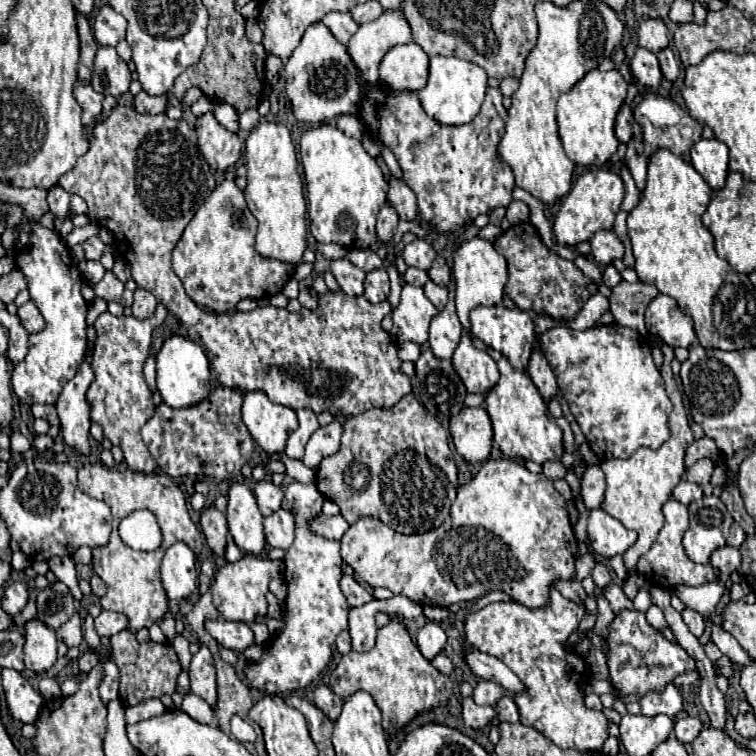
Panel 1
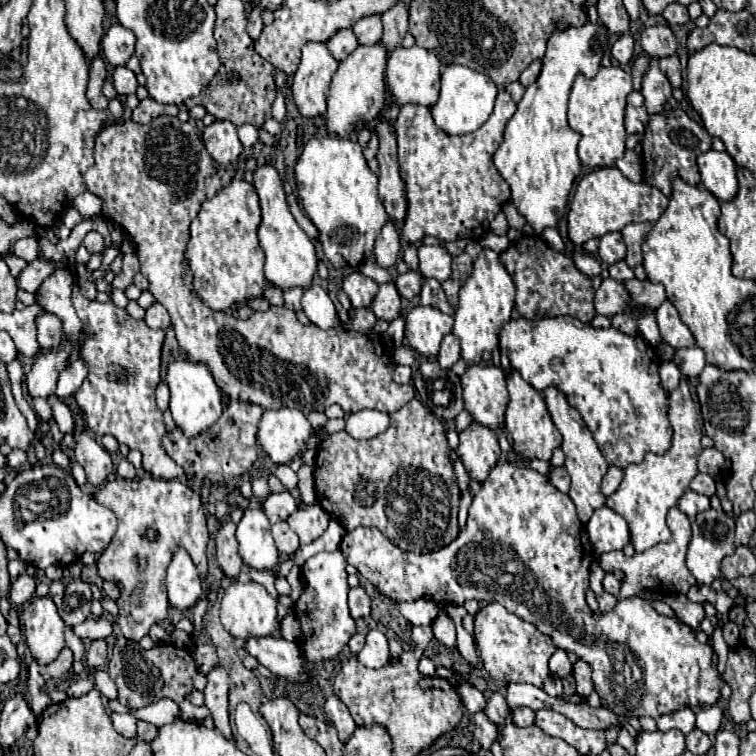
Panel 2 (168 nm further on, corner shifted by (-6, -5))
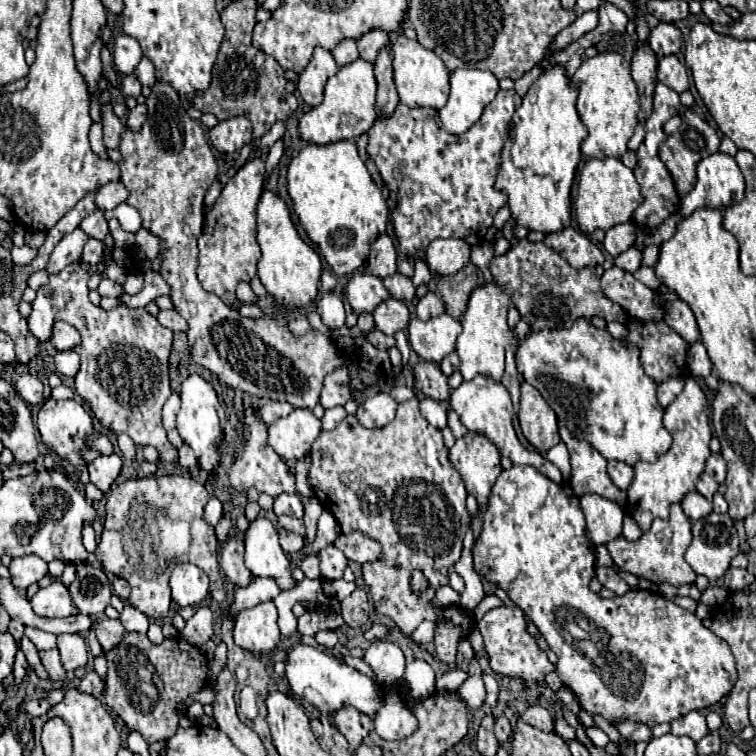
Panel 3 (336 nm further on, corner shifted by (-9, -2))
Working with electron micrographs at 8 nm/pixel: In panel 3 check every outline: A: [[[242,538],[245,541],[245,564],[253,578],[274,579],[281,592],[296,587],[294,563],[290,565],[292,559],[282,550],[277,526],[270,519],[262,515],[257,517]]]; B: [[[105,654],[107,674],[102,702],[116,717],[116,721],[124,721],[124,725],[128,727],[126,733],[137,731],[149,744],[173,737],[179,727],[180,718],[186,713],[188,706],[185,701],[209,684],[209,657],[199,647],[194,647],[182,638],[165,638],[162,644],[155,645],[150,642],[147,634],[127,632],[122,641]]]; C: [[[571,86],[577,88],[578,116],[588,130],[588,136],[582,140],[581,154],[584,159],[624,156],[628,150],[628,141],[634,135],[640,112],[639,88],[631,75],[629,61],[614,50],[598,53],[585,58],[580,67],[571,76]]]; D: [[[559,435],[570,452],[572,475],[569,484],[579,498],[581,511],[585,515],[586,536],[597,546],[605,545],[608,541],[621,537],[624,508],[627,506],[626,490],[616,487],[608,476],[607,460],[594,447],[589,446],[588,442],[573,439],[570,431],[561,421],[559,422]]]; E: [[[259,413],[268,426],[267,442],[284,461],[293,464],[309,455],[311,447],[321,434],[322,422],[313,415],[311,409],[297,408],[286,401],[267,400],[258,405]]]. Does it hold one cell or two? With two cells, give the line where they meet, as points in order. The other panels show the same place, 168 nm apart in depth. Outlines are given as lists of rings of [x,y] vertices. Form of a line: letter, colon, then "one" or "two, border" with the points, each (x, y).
A: one
B: one
C: one
D: two, border (578, 497), (587, 493), (600, 494), (617, 503), (623, 509)
E: two, border (296, 408), (282, 416), (269, 424)

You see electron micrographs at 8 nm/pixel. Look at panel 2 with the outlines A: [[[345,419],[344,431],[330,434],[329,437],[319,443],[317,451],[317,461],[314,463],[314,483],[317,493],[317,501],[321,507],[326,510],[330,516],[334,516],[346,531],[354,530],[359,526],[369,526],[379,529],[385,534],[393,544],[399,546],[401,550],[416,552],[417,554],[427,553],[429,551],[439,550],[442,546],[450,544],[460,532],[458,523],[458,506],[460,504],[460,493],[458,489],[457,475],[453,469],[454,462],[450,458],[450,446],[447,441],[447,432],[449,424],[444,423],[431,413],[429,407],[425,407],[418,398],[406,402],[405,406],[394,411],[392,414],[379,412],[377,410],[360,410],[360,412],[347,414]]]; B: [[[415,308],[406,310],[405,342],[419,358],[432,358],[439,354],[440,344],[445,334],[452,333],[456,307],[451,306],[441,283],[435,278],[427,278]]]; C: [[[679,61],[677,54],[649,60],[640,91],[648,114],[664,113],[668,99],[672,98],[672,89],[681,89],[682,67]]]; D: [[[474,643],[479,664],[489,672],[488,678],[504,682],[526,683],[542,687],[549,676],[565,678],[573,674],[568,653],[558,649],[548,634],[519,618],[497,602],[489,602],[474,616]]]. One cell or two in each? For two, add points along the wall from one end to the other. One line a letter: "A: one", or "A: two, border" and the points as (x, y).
A: two, border (388, 415), (389, 422), (386, 428), (373, 437), (357, 439), (350, 437), (343, 431)
B: two, border (418, 302), (424, 305), (433, 305), (444, 313), (453, 316)
C: two, border (659, 59), (658, 65), (660, 70), (672, 88)
D: two, border (557, 648), (546, 663), (552, 674)

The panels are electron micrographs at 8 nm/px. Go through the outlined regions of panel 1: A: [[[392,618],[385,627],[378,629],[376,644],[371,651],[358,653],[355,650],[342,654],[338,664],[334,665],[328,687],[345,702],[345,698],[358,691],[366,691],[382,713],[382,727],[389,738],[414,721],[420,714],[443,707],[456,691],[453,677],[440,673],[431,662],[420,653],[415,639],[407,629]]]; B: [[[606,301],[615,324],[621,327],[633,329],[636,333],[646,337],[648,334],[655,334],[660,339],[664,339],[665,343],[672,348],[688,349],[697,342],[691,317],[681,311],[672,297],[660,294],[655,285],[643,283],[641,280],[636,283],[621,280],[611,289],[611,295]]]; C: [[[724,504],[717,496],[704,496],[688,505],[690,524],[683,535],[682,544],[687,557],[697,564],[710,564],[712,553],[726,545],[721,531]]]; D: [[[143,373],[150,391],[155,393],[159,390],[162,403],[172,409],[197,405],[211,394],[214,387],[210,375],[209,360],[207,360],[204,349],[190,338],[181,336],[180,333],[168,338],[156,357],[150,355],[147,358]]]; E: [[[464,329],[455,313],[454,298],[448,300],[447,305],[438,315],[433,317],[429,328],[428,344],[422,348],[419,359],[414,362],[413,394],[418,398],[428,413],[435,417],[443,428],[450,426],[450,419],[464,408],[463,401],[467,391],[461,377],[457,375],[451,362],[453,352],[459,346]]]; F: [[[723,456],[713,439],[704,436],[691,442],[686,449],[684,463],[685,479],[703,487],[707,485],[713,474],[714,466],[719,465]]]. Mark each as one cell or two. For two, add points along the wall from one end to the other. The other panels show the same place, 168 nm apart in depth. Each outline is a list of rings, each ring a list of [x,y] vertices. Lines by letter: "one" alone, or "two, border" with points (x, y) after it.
A: one
B: two, border (659, 293), (648, 304), (643, 313), (643, 322), (648, 333)
C: one
D: two, border (156, 357), (155, 386), (158, 389)
E: two, border (425, 346), (438, 358), (450, 360)
F: two, border (715, 464), (709, 458), (701, 458), (686, 468)

